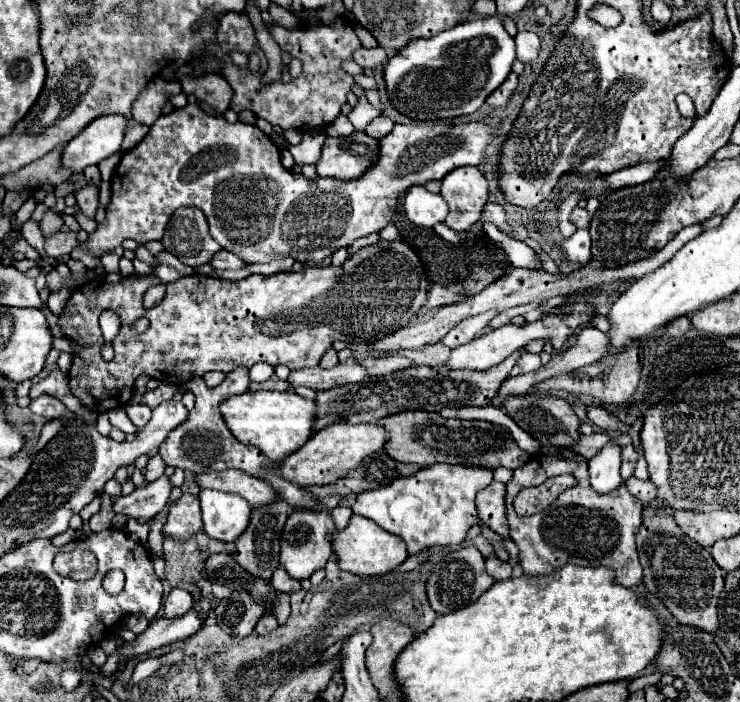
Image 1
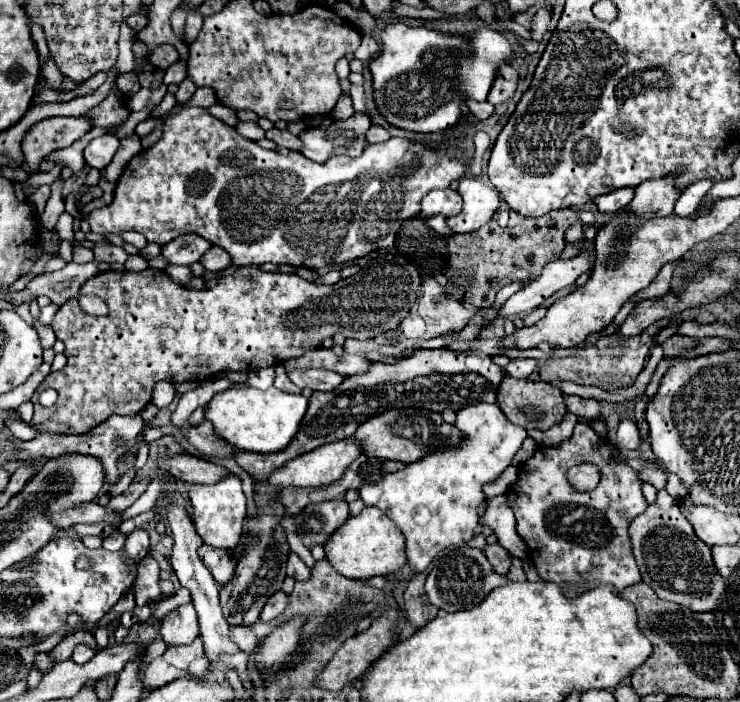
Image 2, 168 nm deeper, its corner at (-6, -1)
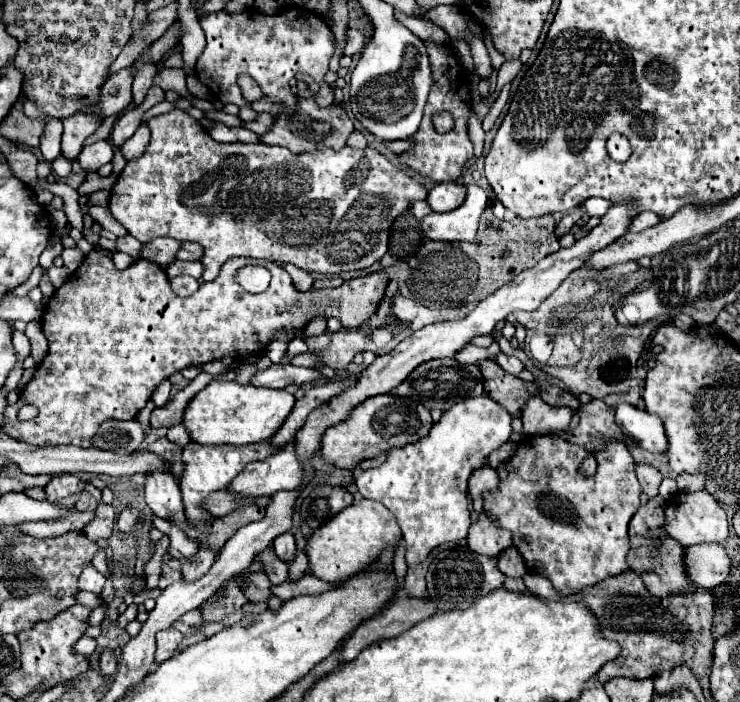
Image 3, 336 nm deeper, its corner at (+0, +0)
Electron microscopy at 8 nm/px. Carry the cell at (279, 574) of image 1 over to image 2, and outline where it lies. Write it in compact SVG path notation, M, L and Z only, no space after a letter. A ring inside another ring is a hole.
M290 553L288 577L292 577L294 581L308 581L310 579L310 569L302 563L302 559L296 553Z

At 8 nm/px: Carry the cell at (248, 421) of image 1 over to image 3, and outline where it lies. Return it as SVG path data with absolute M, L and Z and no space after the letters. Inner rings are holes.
M214 380L188 402L182 424L198 444L254 444L276 434L284 418L292 412L294 402L296 398L286 390Z

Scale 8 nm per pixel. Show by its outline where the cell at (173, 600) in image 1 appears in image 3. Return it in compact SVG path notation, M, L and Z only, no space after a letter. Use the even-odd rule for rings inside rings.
M174 628L158 632L156 634L156 656L154 656L154 660L160 664L160 662L172 658L176 654L178 644L182 642L182 638L184 636L178 630L174 630Z

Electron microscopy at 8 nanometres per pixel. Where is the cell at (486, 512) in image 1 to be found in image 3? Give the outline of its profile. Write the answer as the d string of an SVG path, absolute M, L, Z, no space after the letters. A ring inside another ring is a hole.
M484 512L478 516L478 522L472 524L468 532L468 548L474 550L476 554L496 558L510 546L512 546L512 534L504 528L492 526L492 520Z

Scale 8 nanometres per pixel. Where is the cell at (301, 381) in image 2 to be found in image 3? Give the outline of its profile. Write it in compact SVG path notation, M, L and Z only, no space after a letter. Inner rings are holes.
M272 364L266 370L258 370L252 378L252 386L264 386L264 388L286 388L290 384L308 384L312 380L320 378L320 372L314 368L298 368L292 364Z

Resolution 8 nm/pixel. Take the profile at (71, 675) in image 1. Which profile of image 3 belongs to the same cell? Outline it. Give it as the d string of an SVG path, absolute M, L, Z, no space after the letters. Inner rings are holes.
M82 636L82 638L76 642L74 650L80 652L80 654L84 654L84 656L90 656L90 654L96 650L96 640L90 638L90 636Z

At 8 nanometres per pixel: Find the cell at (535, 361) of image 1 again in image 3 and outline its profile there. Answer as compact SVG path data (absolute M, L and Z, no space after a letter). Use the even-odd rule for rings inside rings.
M500 352L500 354L496 356L496 362L500 364L500 368L502 368L502 370L506 370L508 374L514 374L514 376L516 376L516 374L520 374L520 372L524 370L524 364L522 364L516 356L506 356L506 354L502 354L502 352Z

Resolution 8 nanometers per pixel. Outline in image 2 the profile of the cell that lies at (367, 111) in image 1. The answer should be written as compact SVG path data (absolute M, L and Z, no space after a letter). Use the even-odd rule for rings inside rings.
M352 85L350 97L352 97L352 103L354 103L354 111L366 115L368 109L366 109L366 93L364 93L364 89L360 85Z

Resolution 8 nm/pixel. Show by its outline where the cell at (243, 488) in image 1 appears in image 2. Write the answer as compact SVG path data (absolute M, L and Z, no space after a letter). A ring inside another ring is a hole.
M174 455L168 461L158 461L158 465L174 479L200 485L216 485L218 481L230 475L226 467L216 463L206 463L204 459L198 459L194 455Z

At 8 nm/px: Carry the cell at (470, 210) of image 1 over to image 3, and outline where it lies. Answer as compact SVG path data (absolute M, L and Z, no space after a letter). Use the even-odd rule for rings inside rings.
M472 184L468 186L468 196L464 204L452 212L432 212L420 220L422 234L430 240L442 242L472 242L478 230L478 218L488 206L488 194Z

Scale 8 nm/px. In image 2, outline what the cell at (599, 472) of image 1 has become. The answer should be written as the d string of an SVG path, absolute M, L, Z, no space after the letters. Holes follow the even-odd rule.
M628 419L620 421L620 427L614 437L614 447L618 447L618 455L622 455L622 463L624 463L624 449L636 449L638 443L640 443L640 433L636 425Z

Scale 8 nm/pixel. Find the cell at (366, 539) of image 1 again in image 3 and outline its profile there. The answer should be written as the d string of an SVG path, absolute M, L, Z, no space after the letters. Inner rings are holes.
M360 500L344 508L336 518L312 532L306 542L306 556L310 562L310 574L326 582L342 582L348 576L354 576L368 568L388 544L400 542L402 532L396 518L386 510L382 502Z

